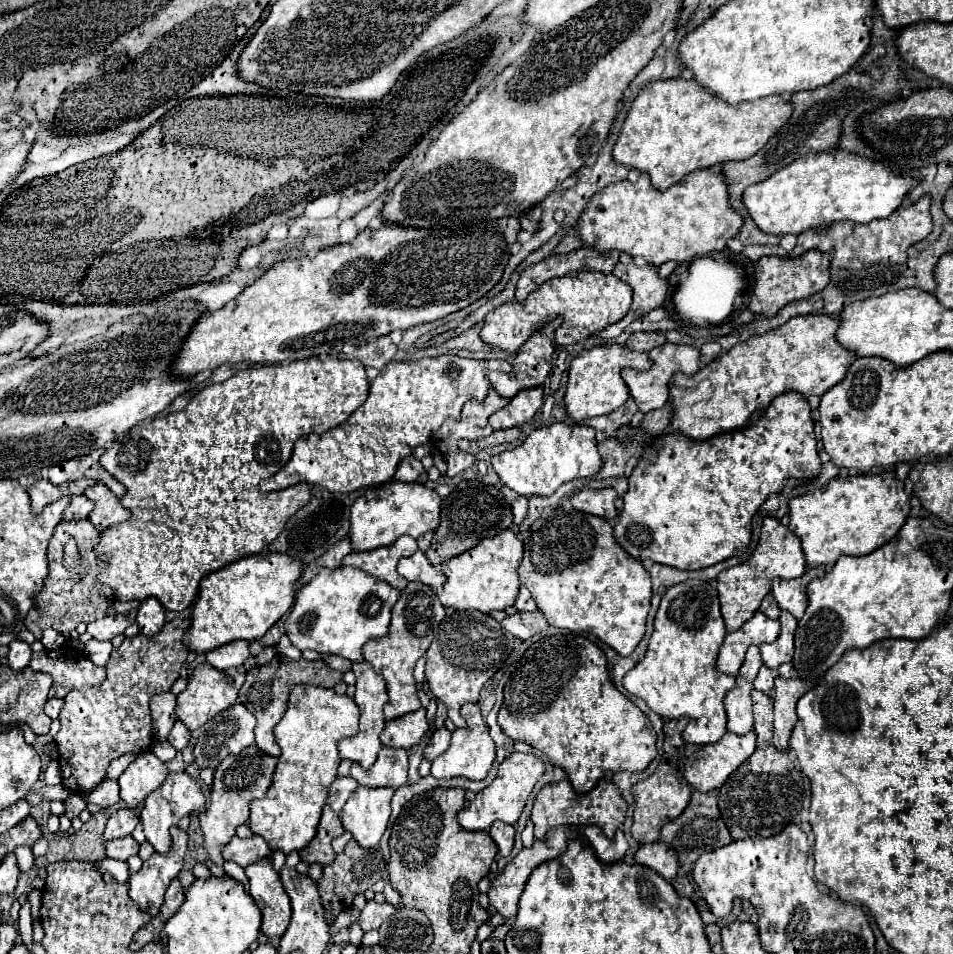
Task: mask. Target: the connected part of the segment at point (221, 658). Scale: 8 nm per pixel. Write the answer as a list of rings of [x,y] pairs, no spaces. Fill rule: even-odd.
[[[234,640],[224,646],[218,646],[206,652],[206,662],[218,670],[228,670],[234,666],[242,666],[244,660],[250,656],[246,640]]]

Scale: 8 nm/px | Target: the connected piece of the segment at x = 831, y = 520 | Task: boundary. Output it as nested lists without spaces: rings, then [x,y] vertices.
[[[880,472],[880,474],[870,474],[870,476],[834,478],[826,486],[814,492],[806,492],[802,496],[790,498],[788,508],[790,508],[788,528],[802,540],[808,568],[816,568],[816,566],[834,566],[842,554],[866,556],[874,552],[876,548],[884,546],[886,542],[890,542],[898,534],[898,530],[904,526],[910,514],[910,496],[904,492],[904,484],[896,480],[894,472]]]

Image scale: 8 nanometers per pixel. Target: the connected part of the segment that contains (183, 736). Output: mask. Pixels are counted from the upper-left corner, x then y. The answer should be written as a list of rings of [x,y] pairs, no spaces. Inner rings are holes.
[[[176,720],[174,726],[172,726],[172,730],[170,730],[170,734],[168,734],[168,742],[170,742],[176,750],[182,750],[182,748],[188,744],[188,740],[190,740],[188,728],[186,728],[180,720]]]

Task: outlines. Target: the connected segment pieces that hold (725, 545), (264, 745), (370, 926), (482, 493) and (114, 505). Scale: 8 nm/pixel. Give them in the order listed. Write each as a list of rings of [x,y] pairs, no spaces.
[[[784,392],[782,396],[774,398],[770,402],[770,406],[766,408],[766,412],[752,422],[750,426],[736,430],[736,432],[728,432],[728,434],[718,434],[714,438],[708,438],[704,442],[692,440],[680,432],[670,432],[666,436],[660,436],[660,444],[654,448],[652,444],[646,444],[644,454],[640,454],[636,468],[632,470],[630,478],[628,478],[628,492],[624,494],[624,508],[620,512],[620,520],[614,526],[614,538],[618,540],[618,544],[632,556],[638,560],[652,560],[670,568],[678,568],[678,570],[700,570],[700,568],[708,568],[712,564],[718,564],[726,558],[732,556],[740,556],[746,552],[750,540],[752,540],[752,516],[758,512],[758,508],[764,504],[764,500],[768,498],[768,494],[778,494],[782,492],[782,488],[790,482],[790,480],[810,480],[820,472],[820,458],[818,458],[818,450],[816,450],[816,438],[814,438],[814,422],[810,416],[810,404],[808,400],[798,394],[798,392]]]
[[[276,654],[268,664],[264,666],[254,666],[248,674],[246,674],[246,682],[238,692],[238,700],[256,716],[256,746],[270,754],[270,756],[280,756],[280,748],[274,740],[274,726],[282,720],[284,712],[286,712],[286,704],[288,704],[288,694],[294,686],[298,684],[312,684],[312,686],[326,686],[326,688],[334,688],[334,684],[338,684],[342,680],[342,672],[328,668],[322,660],[314,660],[308,662],[304,658],[300,660],[290,660],[284,654]]]
[[[370,900],[370,902],[366,902],[366,908],[362,910],[362,914],[360,914],[360,918],[358,918],[358,924],[362,926],[362,930],[364,932],[370,932],[370,930],[378,930],[380,928],[380,924],[386,920],[386,918],[390,918],[390,914],[392,914],[392,906],[390,904],[376,904],[374,900]]]
[[[462,480],[454,492],[442,500],[442,522],[434,532],[432,546],[426,552],[426,558],[432,566],[440,566],[446,560],[474,548],[482,538],[500,534],[512,524],[512,508],[504,502],[502,494],[496,488],[482,486],[482,482]]]
[[[94,484],[86,488],[84,496],[94,502],[94,510],[90,512],[90,522],[96,526],[98,532],[104,532],[108,526],[126,522],[130,518],[130,510],[122,508],[118,498],[104,484]]]

